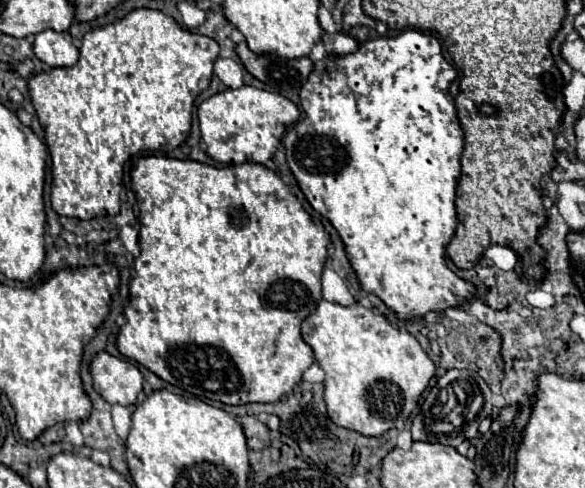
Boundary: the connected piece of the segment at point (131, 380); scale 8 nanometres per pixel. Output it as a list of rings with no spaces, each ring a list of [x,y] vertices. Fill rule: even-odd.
[[[100,351],[90,359],[88,369],[96,391],[110,405],[136,405],[142,391],[142,373],[134,363]]]

